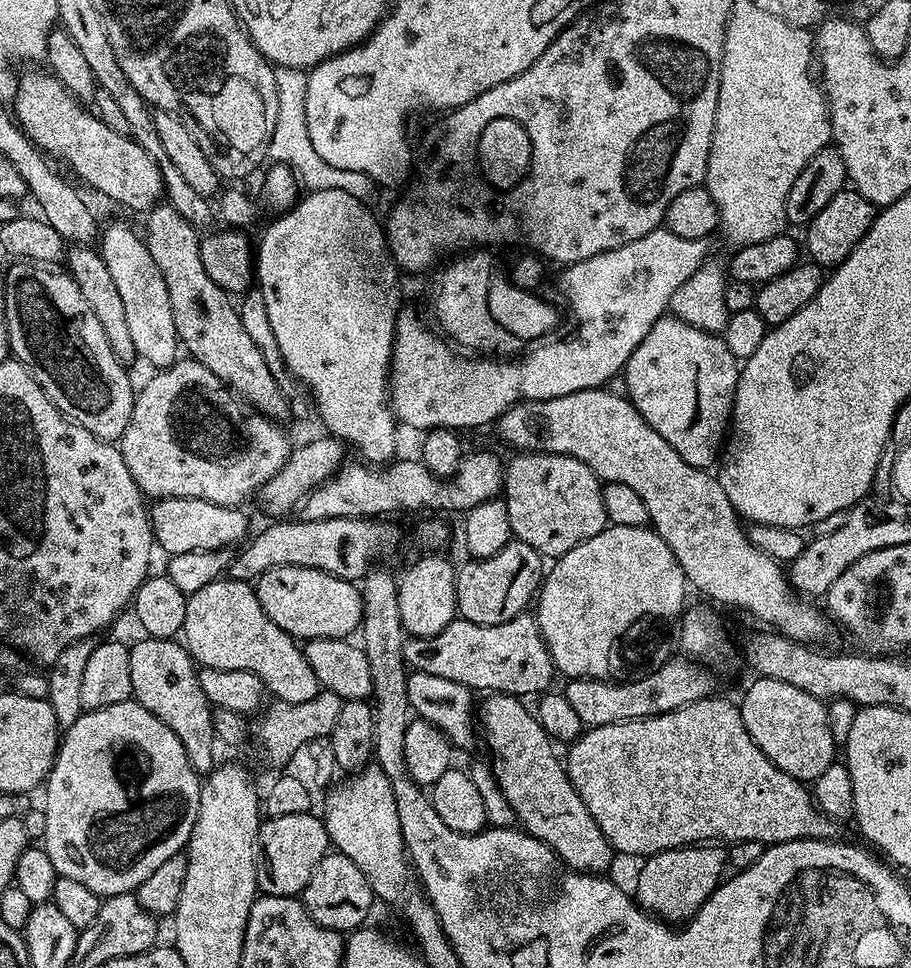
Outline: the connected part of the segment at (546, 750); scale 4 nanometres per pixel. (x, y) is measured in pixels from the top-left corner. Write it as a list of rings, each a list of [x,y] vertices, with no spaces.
[[[492,694],[487,697],[484,705],[478,708],[478,724],[482,729],[482,740],[488,743],[492,751],[490,769],[496,777],[497,784],[505,795],[506,801],[516,814],[516,819],[523,831],[529,832],[534,838],[538,838],[546,846],[550,846],[553,852],[573,872],[590,872],[604,874],[609,870],[614,857],[612,843],[602,834],[598,822],[590,814],[586,802],[574,790],[570,782],[565,765],[556,757],[557,745],[553,738],[546,734],[546,730],[539,722],[537,713],[527,708],[523,699],[503,694]]]

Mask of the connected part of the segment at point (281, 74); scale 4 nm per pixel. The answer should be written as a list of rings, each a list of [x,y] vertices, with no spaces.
[[[277,67],[276,85],[278,86],[278,118],[274,118],[274,134],[266,149],[267,159],[277,164],[286,165],[307,191],[341,189],[352,198],[369,201],[369,197],[376,190],[375,181],[361,172],[338,170],[334,166],[330,166],[330,162],[325,162],[315,152],[314,142],[310,142],[310,130],[306,130],[308,72]]]

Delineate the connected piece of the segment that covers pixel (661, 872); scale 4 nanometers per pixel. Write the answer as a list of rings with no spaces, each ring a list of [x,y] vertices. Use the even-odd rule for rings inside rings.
[[[685,846],[647,857],[636,876],[636,903],[673,926],[680,926],[691,920],[725,875],[726,852],[724,848],[720,848],[723,847]]]

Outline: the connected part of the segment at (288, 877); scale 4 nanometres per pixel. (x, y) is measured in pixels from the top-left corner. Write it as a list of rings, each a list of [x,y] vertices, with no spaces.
[[[312,812],[268,816],[260,825],[256,843],[256,886],[265,896],[299,897],[310,882],[310,874],[314,874],[314,866],[330,851],[323,819]]]

